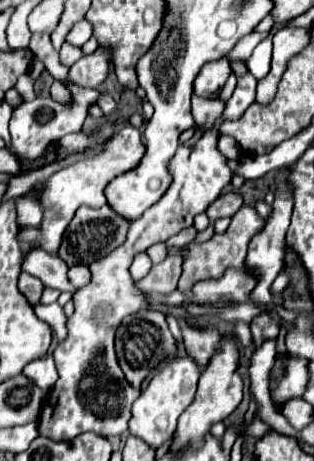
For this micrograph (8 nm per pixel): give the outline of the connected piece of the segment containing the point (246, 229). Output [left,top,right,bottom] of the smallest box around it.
[167,206,265,294]

